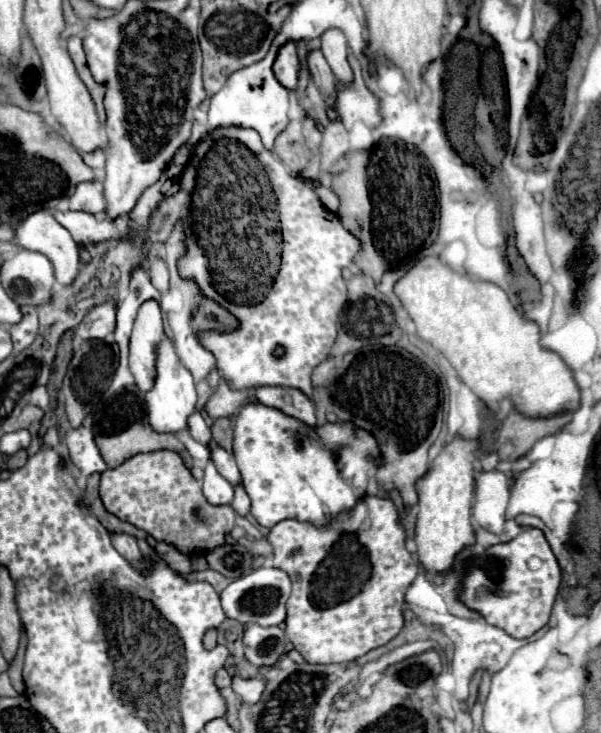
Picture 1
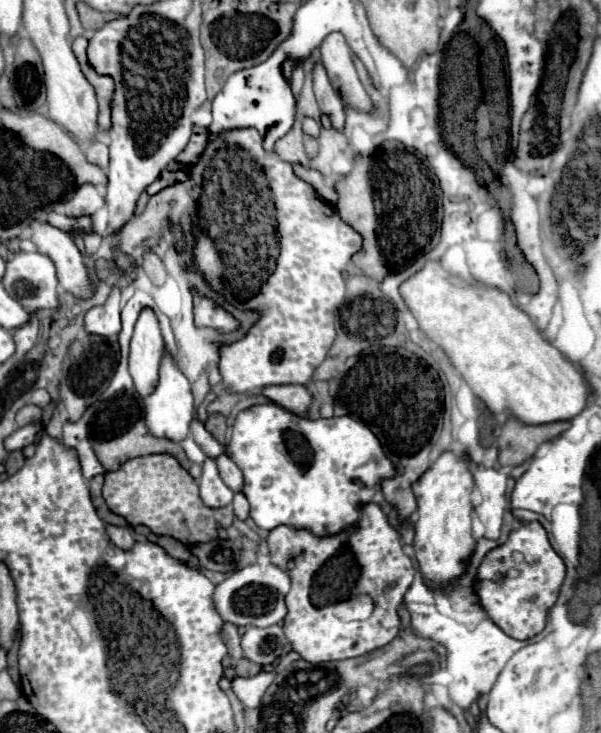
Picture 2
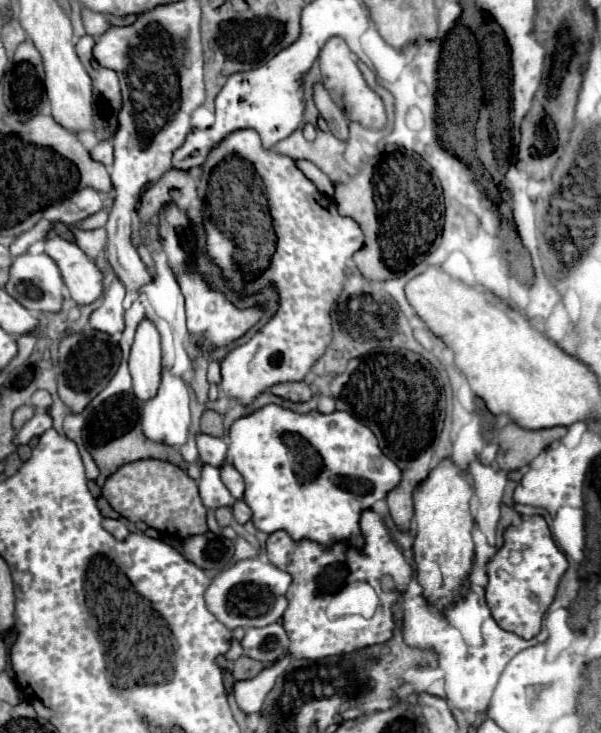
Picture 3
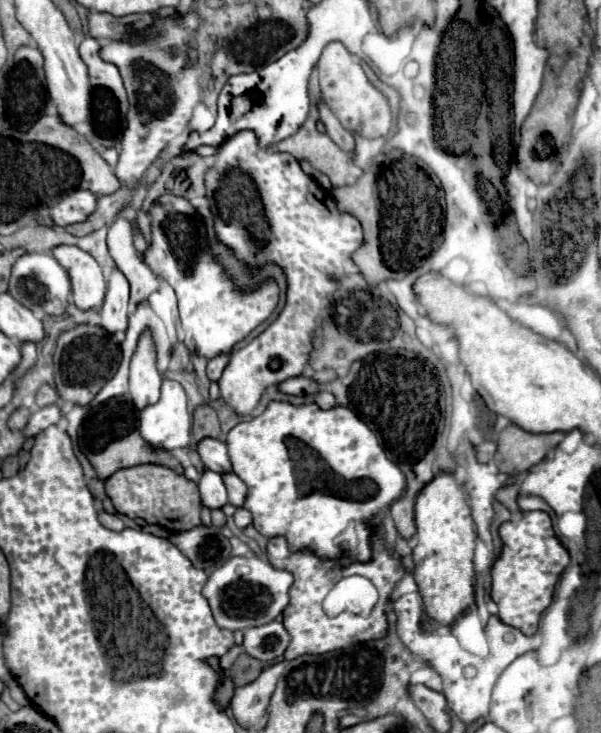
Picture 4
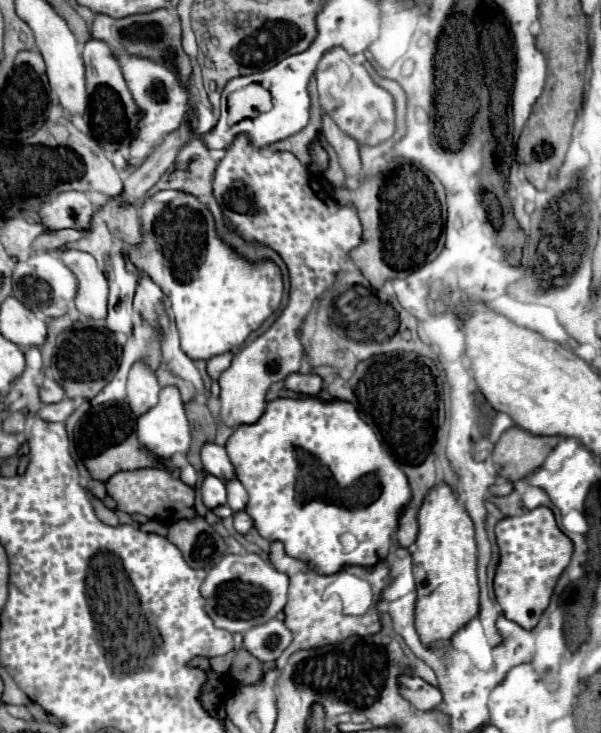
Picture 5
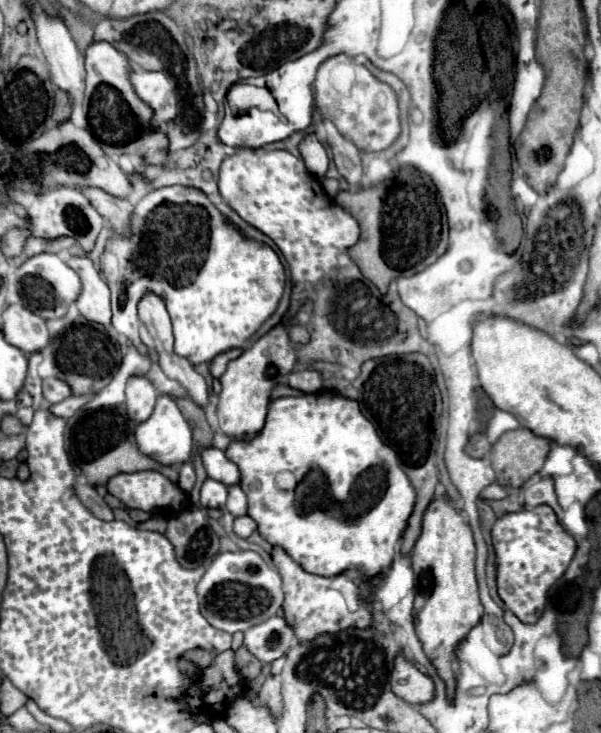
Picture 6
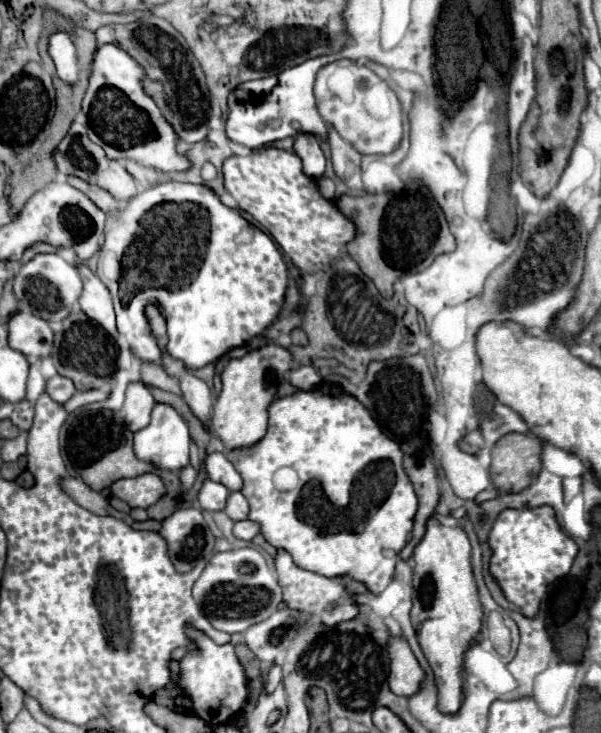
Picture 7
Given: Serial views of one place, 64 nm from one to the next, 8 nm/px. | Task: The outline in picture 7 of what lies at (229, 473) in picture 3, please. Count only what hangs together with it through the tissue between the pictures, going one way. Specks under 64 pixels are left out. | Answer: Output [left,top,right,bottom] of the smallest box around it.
[226,492,248,522]

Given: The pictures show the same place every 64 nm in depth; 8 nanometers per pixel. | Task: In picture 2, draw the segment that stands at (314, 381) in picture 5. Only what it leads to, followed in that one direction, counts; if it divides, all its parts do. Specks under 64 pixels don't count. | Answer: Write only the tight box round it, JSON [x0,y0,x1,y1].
[262,384,312,416]

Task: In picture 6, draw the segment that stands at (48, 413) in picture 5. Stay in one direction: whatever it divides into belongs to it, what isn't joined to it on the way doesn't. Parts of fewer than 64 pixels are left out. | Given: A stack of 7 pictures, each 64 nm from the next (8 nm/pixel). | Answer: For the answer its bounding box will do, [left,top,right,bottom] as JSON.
[50,396,88,418]

